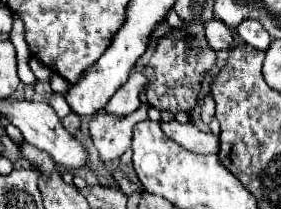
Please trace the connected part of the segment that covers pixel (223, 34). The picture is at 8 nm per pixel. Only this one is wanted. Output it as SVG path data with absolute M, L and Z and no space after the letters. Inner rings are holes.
M212 19L210 23L206 23L206 39L214 51L230 49L232 41L234 41L234 33L220 19Z

